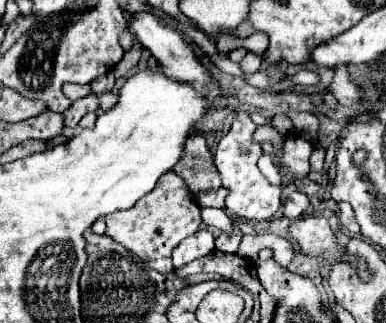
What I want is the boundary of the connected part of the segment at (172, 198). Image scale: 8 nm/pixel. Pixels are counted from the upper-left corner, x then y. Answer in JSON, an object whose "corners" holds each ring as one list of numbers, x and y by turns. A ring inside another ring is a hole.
{"corners":[[167,172,157,186,137,202,137,206,129,210,119,210,115,214,105,216,107,236,115,242,123,244,127,250,137,254,149,266,153,266,161,274,171,274,175,270,171,252,173,248,187,236,195,234,201,226,201,212,195,196,189,192,187,184,175,172]]}

